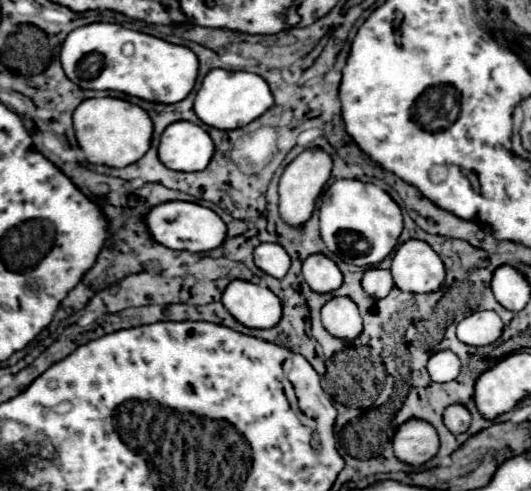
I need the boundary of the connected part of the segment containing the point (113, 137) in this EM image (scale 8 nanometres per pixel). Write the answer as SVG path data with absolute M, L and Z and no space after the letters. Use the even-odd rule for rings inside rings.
M115 97L83 101L73 113L73 127L87 159L109 167L127 167L139 161L149 151L153 135L153 121L147 111Z

